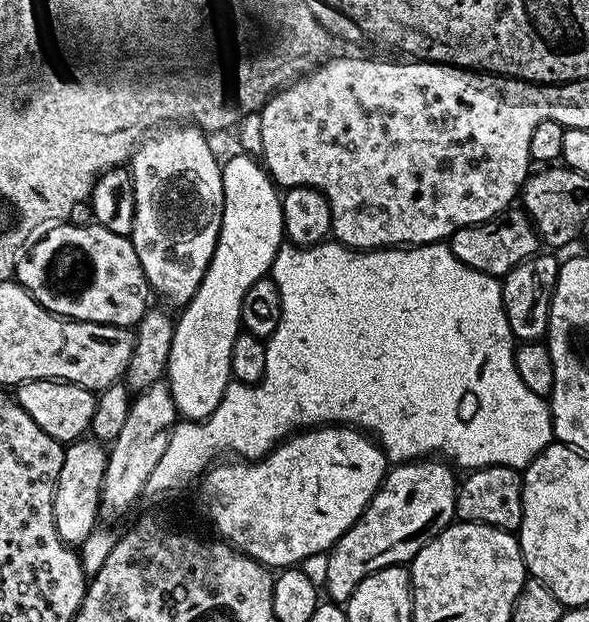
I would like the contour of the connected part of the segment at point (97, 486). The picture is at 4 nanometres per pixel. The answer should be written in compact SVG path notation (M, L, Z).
M79 439L65 446L58 486L54 492L54 522L60 539L68 546L82 546L96 531L97 525L94 524L100 521L107 456L107 446L93 439Z

